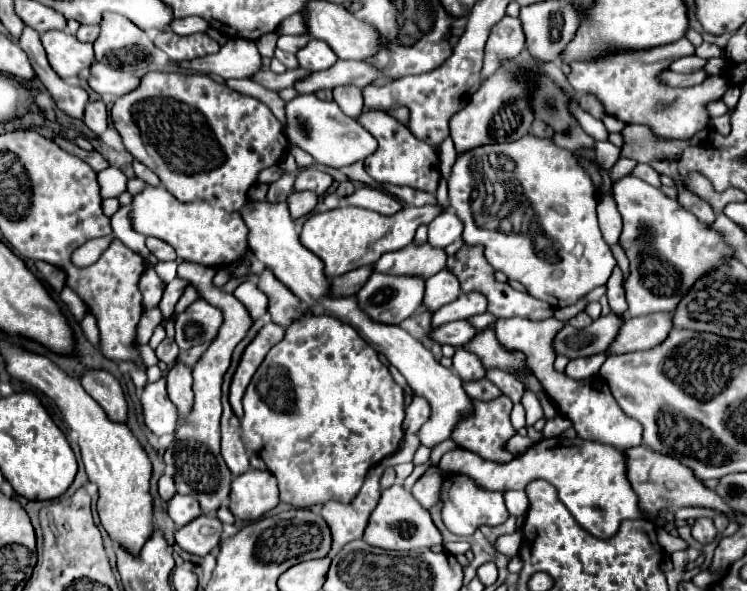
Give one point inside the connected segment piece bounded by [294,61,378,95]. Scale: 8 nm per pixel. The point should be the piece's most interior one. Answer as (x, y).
(357, 73)

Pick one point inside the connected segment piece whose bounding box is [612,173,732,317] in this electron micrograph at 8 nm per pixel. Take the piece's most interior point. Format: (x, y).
(668, 248)

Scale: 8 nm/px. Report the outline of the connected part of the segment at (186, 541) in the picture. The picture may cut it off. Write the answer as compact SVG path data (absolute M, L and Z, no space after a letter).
M204 513L176 531L176 543L192 553L192 555L206 555L220 543L222 523L216 517L206 517Z

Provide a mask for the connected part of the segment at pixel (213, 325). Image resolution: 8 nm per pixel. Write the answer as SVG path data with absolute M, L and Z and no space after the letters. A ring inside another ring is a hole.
M198 299L176 316L176 343L182 351L192 345L212 341L218 335L224 317L222 311L208 301Z

